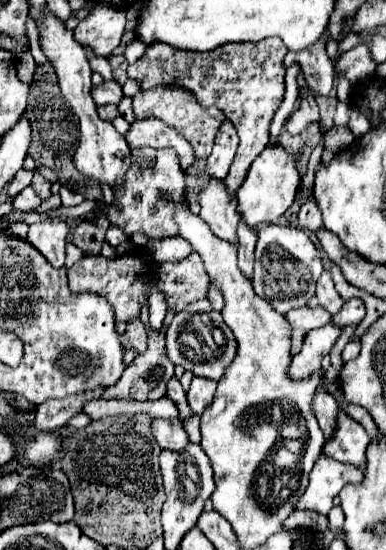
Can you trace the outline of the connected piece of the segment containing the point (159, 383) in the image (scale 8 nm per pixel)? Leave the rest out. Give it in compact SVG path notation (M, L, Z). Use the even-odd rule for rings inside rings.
M153 329L149 331L147 337L147 351L139 353L131 365L125 367L121 379L117 381L117 385L105 389L101 399L133 399L133 401L155 401L161 399L167 391L167 383L173 377L173 363L167 357L165 351L165 329L161 329L159 333L155 333Z

